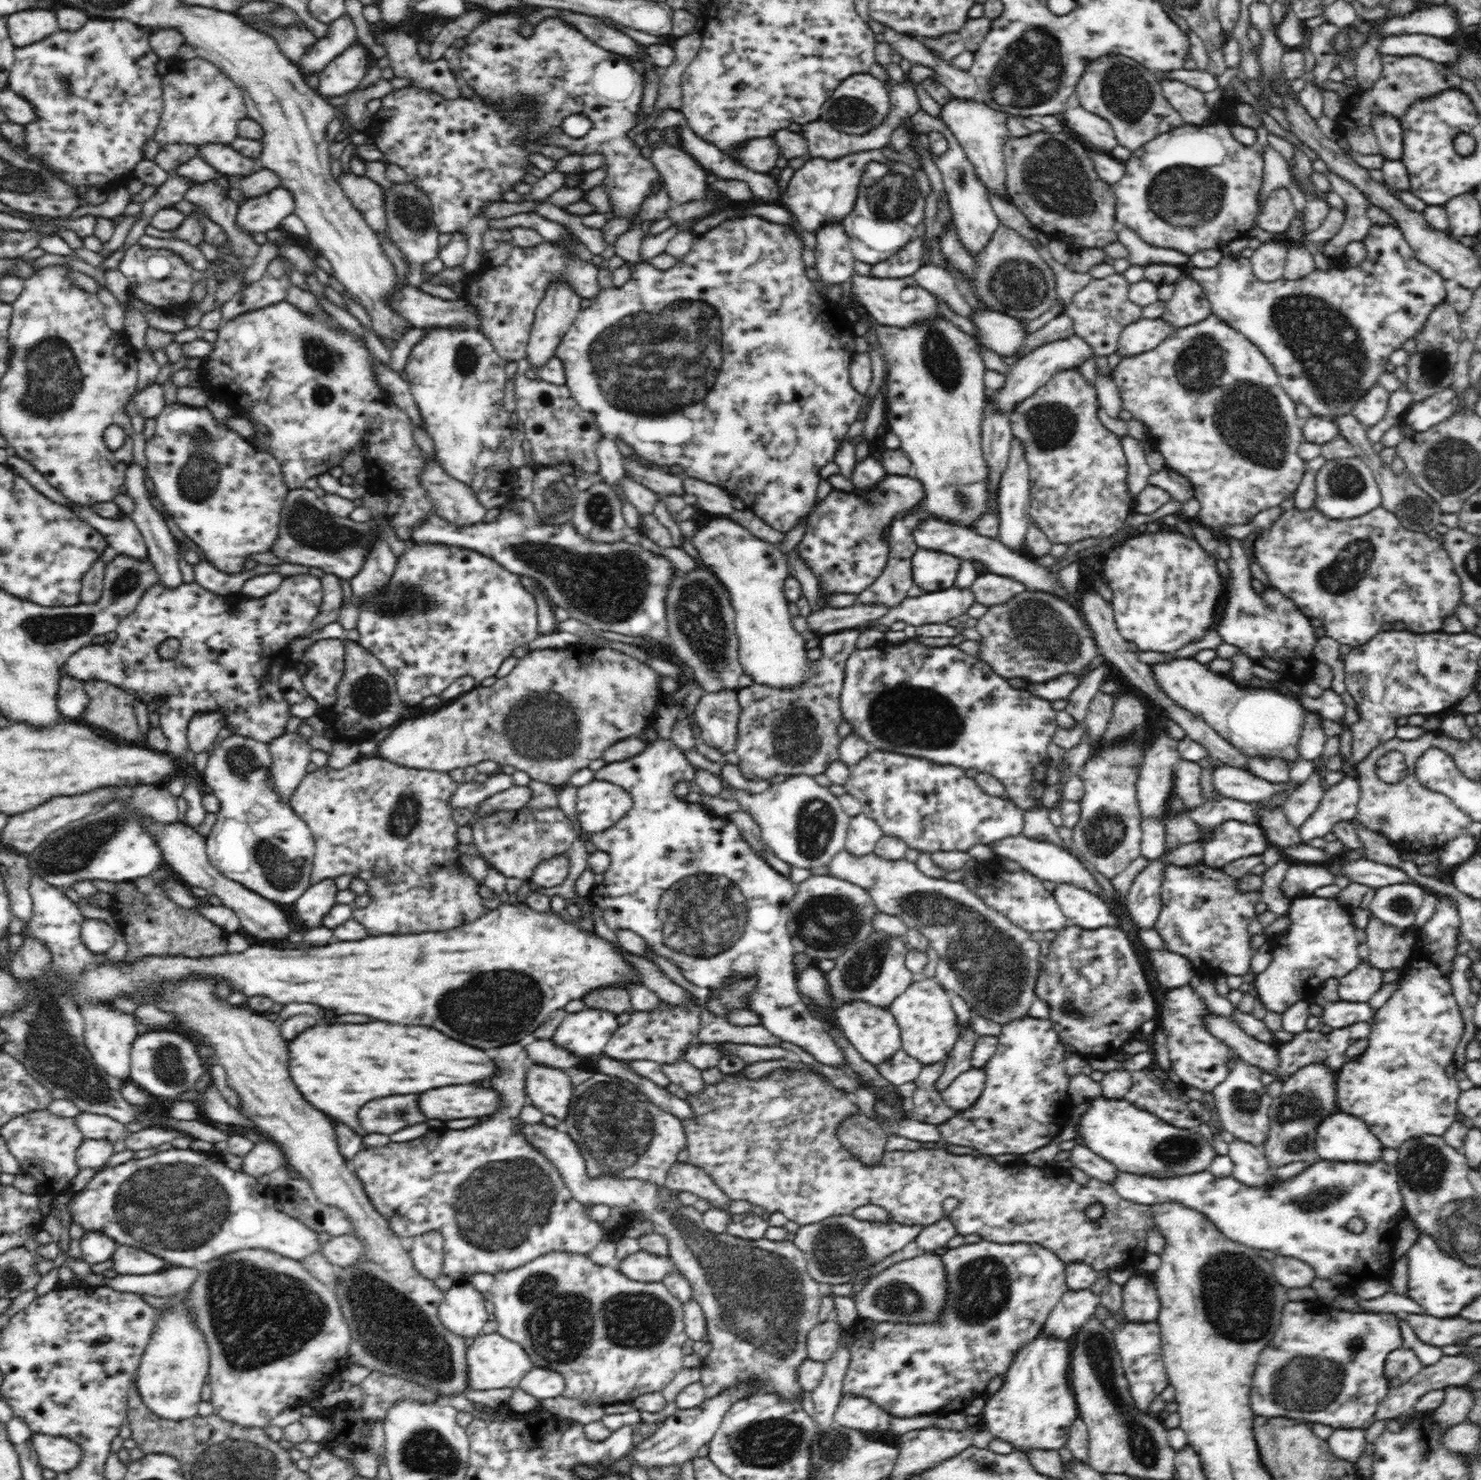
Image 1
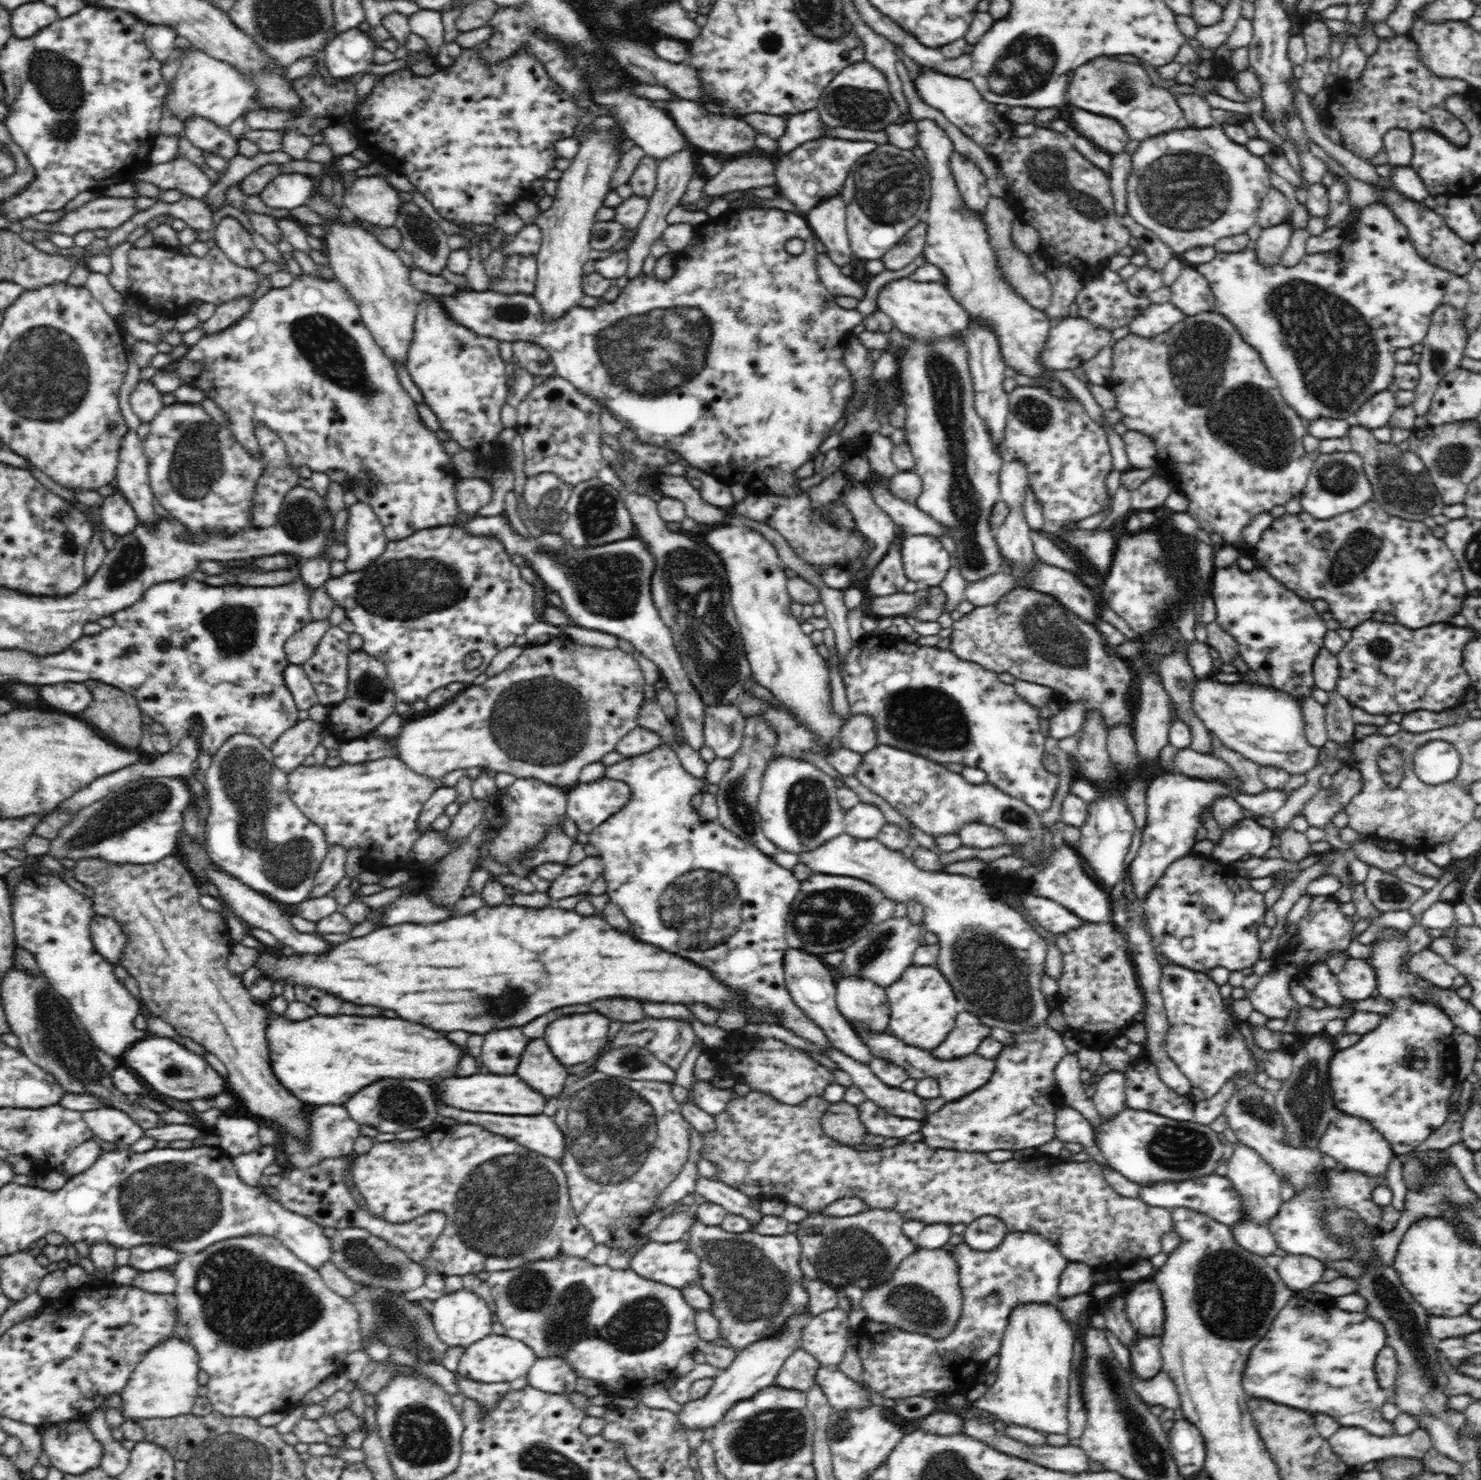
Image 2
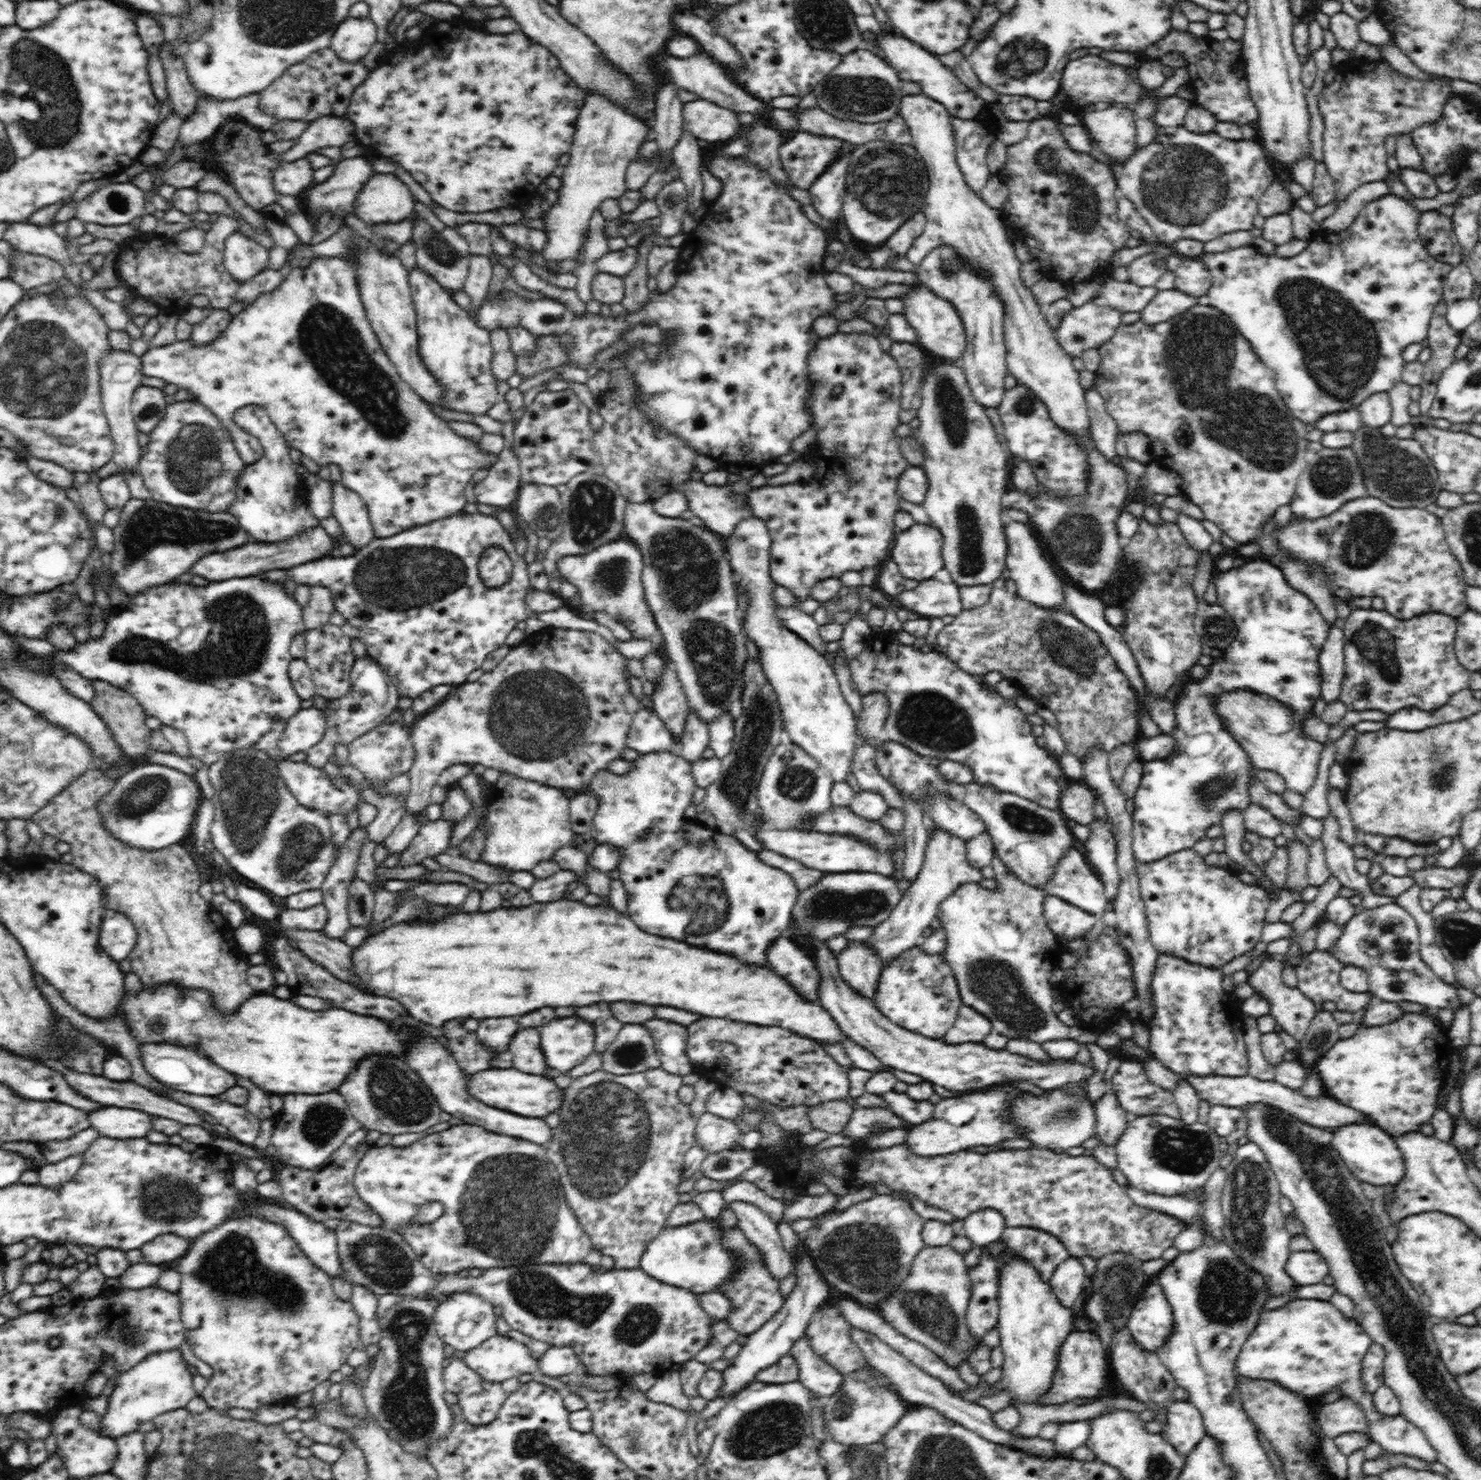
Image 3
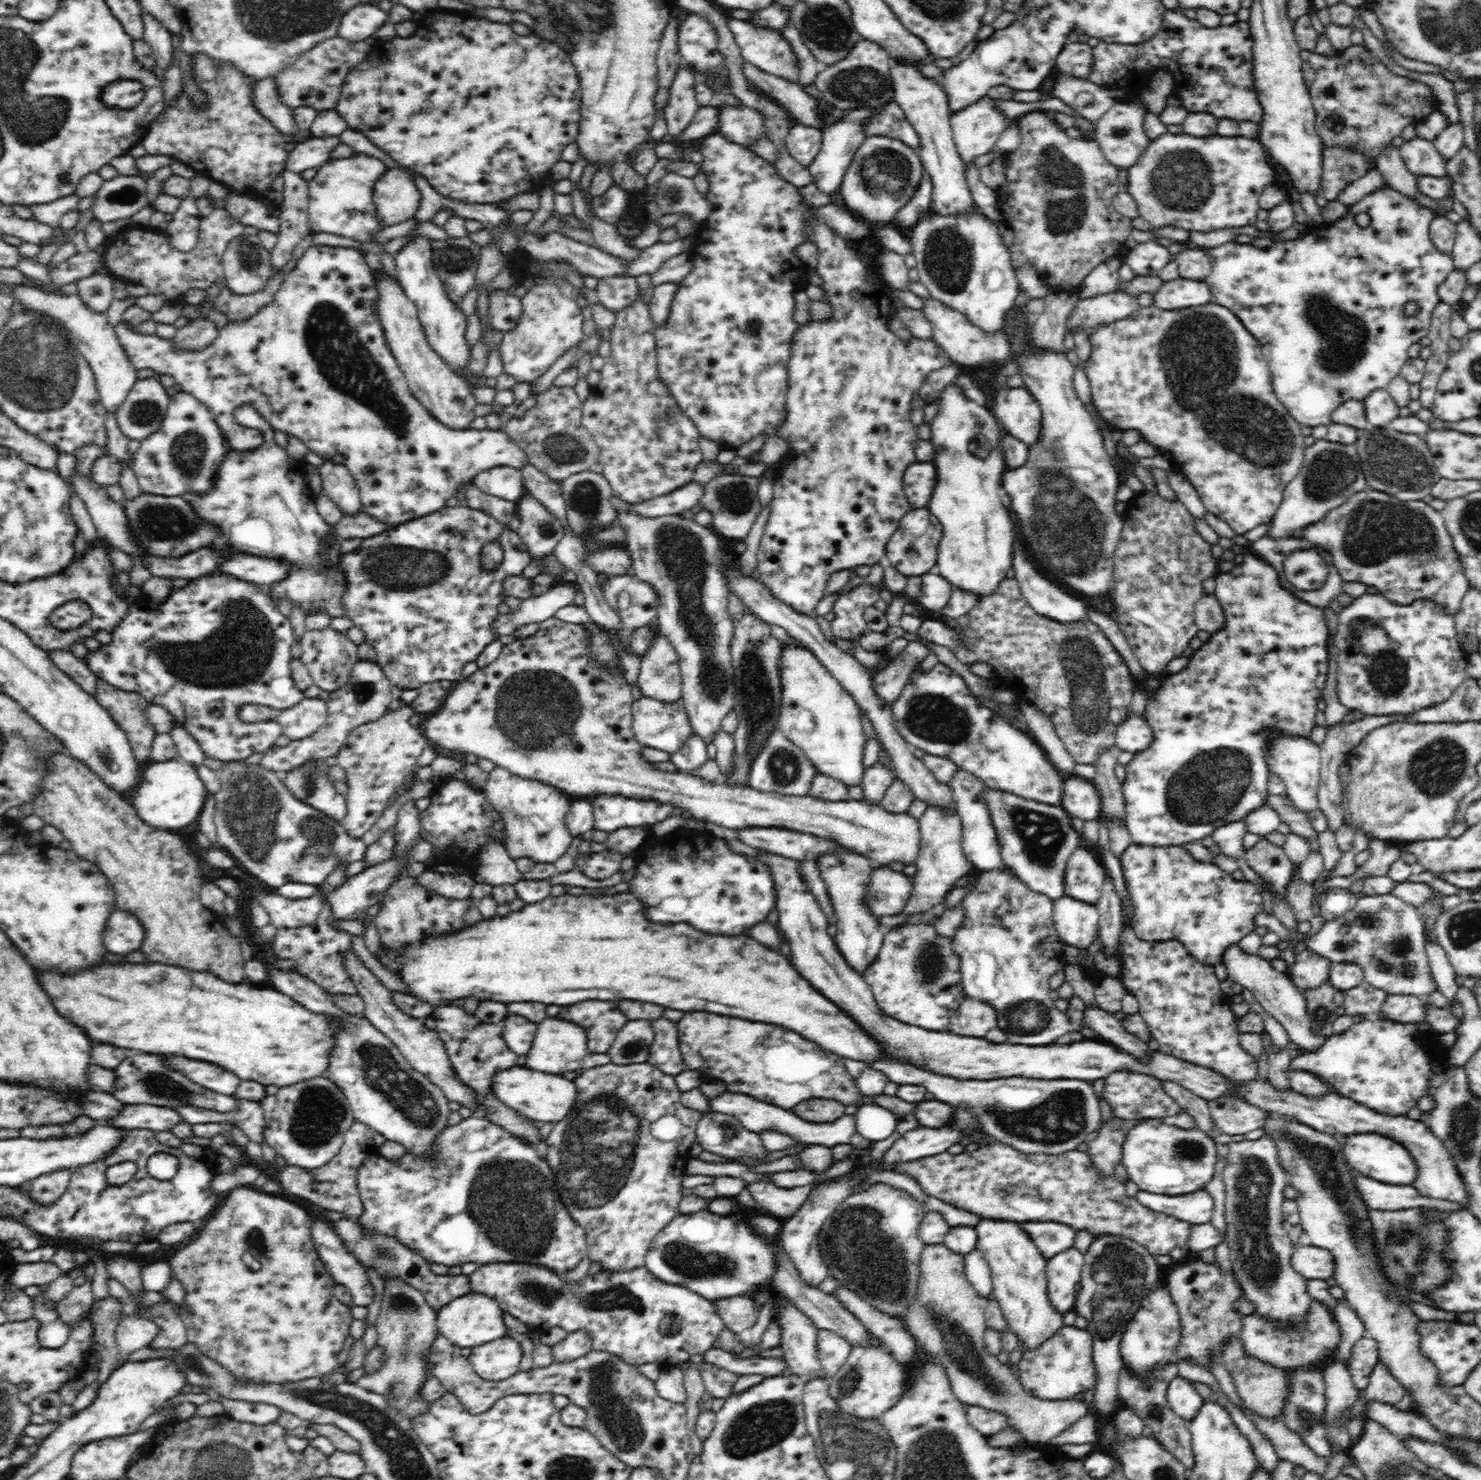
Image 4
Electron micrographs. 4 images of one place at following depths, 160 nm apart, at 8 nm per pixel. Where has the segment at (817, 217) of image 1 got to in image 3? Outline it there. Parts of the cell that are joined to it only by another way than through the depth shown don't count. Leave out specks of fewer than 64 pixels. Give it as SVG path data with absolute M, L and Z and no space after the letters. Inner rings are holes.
M798 132L794 136L786 137L782 144L780 152L780 163L782 168L788 175L788 179L792 181L794 187L800 190L810 191L813 183L823 176L824 170L830 167L837 159L840 159L845 153L852 153L856 146L845 142L838 138L828 136L818 136L808 132Z

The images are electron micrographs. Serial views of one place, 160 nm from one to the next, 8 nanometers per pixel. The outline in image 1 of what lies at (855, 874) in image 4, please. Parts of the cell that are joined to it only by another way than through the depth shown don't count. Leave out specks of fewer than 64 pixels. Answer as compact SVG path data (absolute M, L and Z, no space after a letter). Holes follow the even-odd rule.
M846 1002L842 1006L835 1007L836 1022L841 1026L844 1036L856 1049L860 1056L875 1067L888 1058L892 1058L902 1048L900 1041L900 1028L894 1016L888 1008L872 1006L869 1002Z

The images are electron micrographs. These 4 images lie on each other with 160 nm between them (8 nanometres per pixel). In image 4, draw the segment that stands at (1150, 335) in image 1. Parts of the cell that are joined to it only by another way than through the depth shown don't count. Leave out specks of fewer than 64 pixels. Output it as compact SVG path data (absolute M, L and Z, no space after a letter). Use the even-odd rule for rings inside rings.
M1181 277L1163 282L1160 290L1153 295L1153 304L1162 310L1182 310L1213 302L1212 293L1204 280Z

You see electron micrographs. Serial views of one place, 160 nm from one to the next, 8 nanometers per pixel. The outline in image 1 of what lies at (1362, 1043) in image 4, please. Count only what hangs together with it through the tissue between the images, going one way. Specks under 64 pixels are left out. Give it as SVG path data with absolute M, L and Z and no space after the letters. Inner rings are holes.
M1435 894L1437 897L1436 912L1434 916L1417 928L1415 939L1417 940L1416 946L1413 948L1411 961L1408 962L1402 968L1401 981L1397 986L1397 989L1392 993L1392 996L1386 1001L1386 1004L1379 1008L1373 1018L1370 1020L1371 1031L1367 1037L1368 1048L1364 1049L1362 1054L1358 1058L1349 1059L1337 1076L1337 1088L1338 1088L1338 1108L1342 1112L1348 1112L1352 1116L1360 1118L1365 1124L1368 1124L1368 1128L1372 1128L1372 1134L1377 1136L1381 1145L1384 1144L1385 1148L1392 1148L1394 1150L1400 1149L1400 1146L1412 1138L1422 1138L1422 1136L1441 1136L1452 1126L1453 1122L1456 1122L1457 1113L1457 1099L1461 1094L1458 1086L1458 1080L1456 1080L1456 1065L1454 1065L1454 1054L1456 1054L1456 1048L1460 1044L1460 1038L1464 1036L1464 1021L1462 1020L1462 1014L1460 1008L1454 999L1452 994L1452 987L1450 987L1450 974L1454 970L1454 954L1456 954L1456 947L1458 946L1458 932L1461 929L1461 922L1458 913L1458 907L1456 907L1456 901L1448 895Z

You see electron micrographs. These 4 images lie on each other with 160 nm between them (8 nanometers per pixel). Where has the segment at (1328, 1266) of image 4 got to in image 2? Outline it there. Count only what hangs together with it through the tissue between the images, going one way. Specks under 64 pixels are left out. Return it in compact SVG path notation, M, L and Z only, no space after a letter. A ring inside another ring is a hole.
M1282 1253L1277 1272L1284 1284L1293 1291L1301 1291L1320 1282L1326 1265L1312 1256Z

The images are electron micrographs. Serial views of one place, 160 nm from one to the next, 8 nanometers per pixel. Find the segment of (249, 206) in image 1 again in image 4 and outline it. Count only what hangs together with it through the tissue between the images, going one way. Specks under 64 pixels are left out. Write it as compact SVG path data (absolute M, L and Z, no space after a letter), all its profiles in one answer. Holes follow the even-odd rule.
M308 137L305 142L298 143L289 153L285 168L300 174L311 168L320 168L330 160L330 154L341 144L339 137L320 138Z

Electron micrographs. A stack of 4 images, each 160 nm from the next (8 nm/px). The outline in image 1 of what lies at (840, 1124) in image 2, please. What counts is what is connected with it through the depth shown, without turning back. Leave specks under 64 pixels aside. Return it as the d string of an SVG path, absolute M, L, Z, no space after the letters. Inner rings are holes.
M853 1115L836 1130L840 1142L856 1159L874 1166L885 1156L888 1137L893 1134L866 1115Z

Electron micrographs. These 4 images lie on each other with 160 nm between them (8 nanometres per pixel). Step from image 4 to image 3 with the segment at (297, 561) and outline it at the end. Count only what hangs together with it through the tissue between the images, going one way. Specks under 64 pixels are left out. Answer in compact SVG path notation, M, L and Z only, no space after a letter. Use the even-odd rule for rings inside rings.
M251 405L236 410L233 421L258 438L264 455L255 463L244 466L244 470L238 474L236 500L230 504L230 508L226 508L226 512L234 515L240 528L248 532L253 542L258 543L285 541L298 536L303 530L318 526L320 519L304 501L306 488L298 476L300 464L292 461L288 443L268 413L262 407Z

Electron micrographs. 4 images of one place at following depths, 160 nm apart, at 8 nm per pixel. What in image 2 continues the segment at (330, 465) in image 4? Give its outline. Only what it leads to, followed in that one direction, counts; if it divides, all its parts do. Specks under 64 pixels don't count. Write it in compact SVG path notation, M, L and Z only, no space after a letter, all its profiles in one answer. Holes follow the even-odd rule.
M358 501L348 508L344 542L348 547L347 570L364 570L386 550L389 540L380 519L368 503Z

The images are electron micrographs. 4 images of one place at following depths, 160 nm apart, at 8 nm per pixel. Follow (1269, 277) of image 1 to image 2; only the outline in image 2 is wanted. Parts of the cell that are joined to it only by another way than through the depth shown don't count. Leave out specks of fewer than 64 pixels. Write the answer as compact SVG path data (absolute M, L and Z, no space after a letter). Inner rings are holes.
M1289 221L1263 228L1255 249L1258 261L1264 266L1281 265L1281 257L1292 233L1293 226Z

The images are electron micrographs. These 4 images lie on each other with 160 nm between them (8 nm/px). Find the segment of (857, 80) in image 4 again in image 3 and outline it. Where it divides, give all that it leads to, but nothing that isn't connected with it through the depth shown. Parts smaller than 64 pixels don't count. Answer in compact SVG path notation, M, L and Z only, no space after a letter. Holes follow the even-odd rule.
M858 49L844 55L840 64L814 87L817 106L840 120L877 124L899 114L900 84L896 70L875 50Z

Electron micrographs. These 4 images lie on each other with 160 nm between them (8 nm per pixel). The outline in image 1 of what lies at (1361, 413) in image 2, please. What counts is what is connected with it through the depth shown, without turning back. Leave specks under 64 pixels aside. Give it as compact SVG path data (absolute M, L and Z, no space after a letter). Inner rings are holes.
M1382 385L1369 388L1356 402L1352 414L1366 427L1371 429L1378 424L1388 410L1389 394Z

